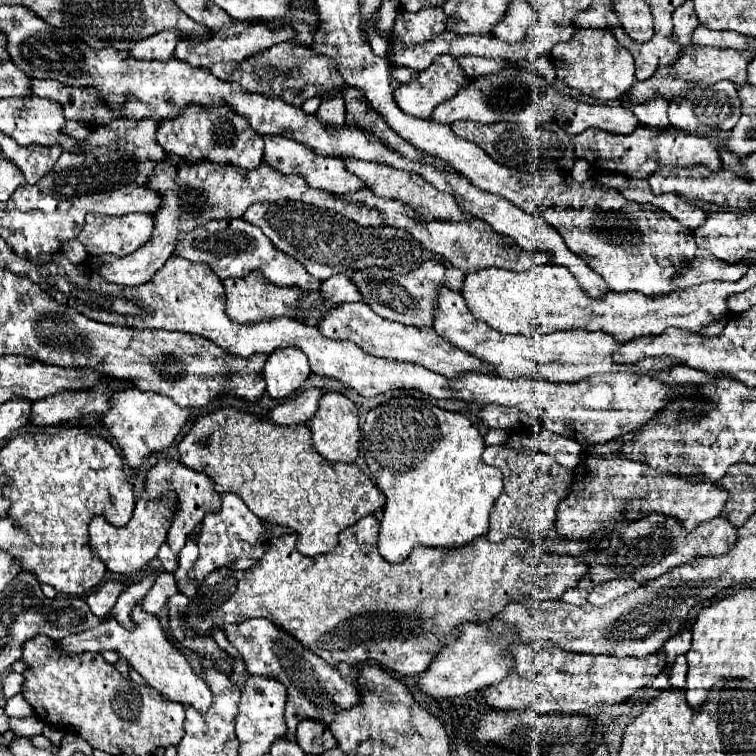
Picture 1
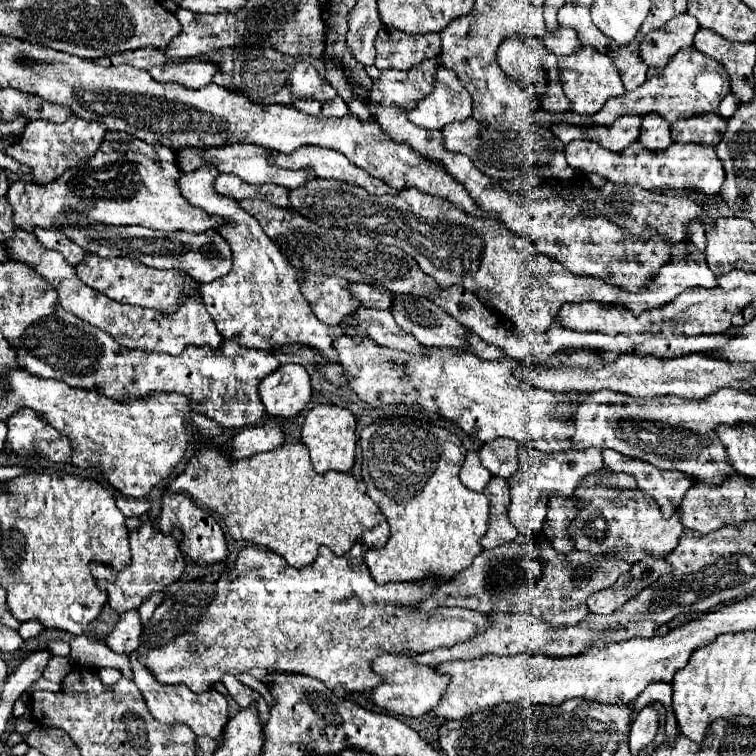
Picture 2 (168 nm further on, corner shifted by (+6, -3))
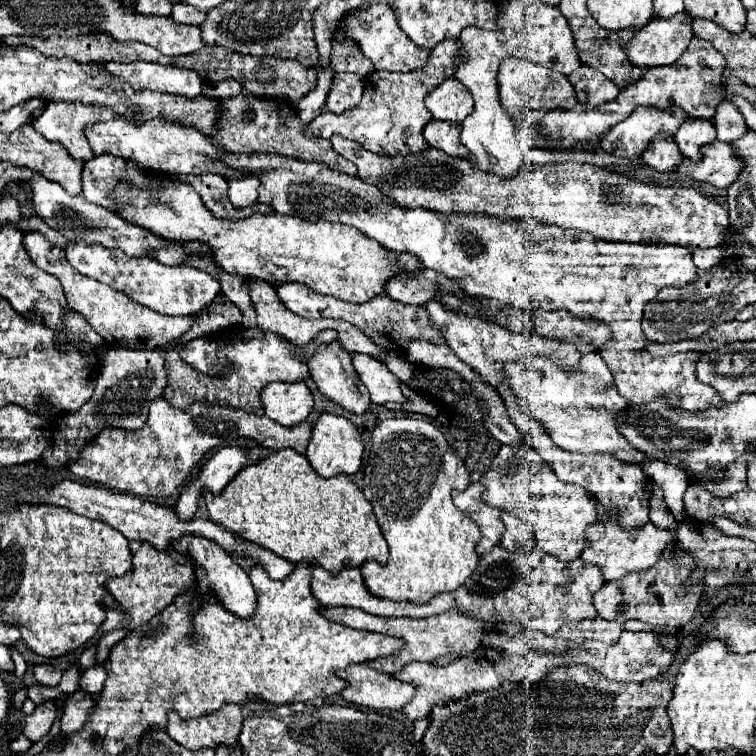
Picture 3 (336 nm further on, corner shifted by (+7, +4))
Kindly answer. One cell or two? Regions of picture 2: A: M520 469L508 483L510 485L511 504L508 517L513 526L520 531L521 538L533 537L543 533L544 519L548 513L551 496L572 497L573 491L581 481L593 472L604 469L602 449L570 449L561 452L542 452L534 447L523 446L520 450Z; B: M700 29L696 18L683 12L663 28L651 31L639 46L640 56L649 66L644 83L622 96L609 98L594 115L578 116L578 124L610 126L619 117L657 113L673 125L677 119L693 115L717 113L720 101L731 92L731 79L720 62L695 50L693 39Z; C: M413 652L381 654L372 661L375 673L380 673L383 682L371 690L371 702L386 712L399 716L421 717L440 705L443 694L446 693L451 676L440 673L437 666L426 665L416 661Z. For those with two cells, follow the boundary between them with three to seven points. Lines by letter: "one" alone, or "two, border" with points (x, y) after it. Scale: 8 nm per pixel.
A: one
B: two, border (692, 47), (680, 49), (664, 65), (649, 67)
C: one

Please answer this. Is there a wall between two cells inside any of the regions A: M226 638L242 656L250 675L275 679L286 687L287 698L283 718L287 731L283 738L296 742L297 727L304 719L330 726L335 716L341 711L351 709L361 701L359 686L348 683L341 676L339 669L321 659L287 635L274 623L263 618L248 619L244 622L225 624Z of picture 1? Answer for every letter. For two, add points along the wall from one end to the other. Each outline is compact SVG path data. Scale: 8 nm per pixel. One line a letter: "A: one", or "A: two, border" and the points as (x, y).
A: one

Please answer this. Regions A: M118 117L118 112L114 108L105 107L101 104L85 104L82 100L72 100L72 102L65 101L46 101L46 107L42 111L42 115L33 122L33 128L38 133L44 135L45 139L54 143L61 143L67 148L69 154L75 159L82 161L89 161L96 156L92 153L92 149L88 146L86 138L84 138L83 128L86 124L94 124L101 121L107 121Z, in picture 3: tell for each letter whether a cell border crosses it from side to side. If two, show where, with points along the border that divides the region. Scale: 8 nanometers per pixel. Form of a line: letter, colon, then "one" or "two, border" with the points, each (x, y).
A: one

